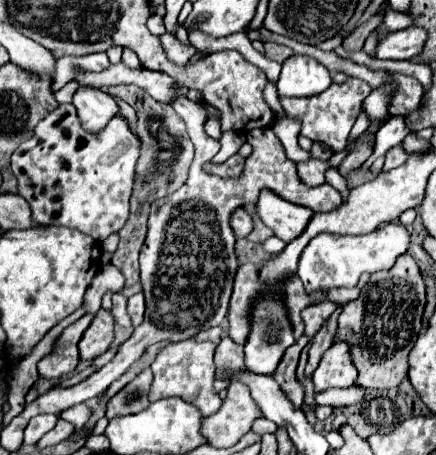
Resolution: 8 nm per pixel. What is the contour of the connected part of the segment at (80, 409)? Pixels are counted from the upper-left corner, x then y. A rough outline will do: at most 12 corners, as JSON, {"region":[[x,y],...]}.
{"region":[[86,404],[64,410],[60,418],[82,430],[90,418]]}

